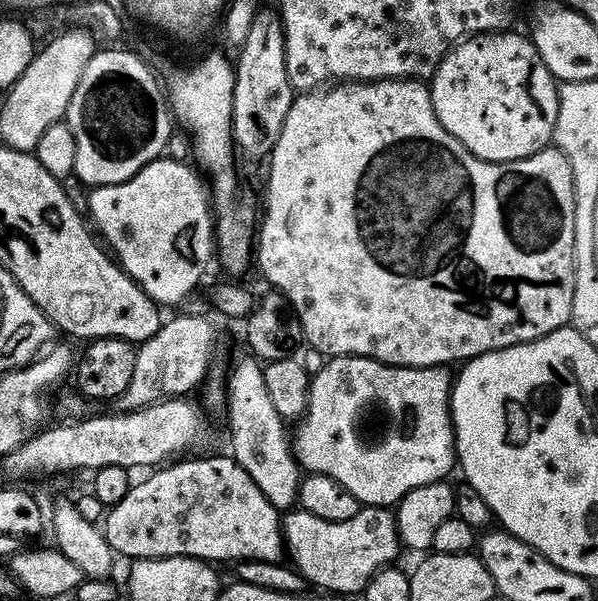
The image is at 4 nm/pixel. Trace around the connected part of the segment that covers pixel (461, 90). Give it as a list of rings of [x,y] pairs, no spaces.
[[[489,32],[456,43],[432,73],[432,107],[446,132],[454,136],[474,156],[491,162],[522,160],[545,149],[553,141],[560,91],[555,80],[535,50],[531,38],[523,33]]]

